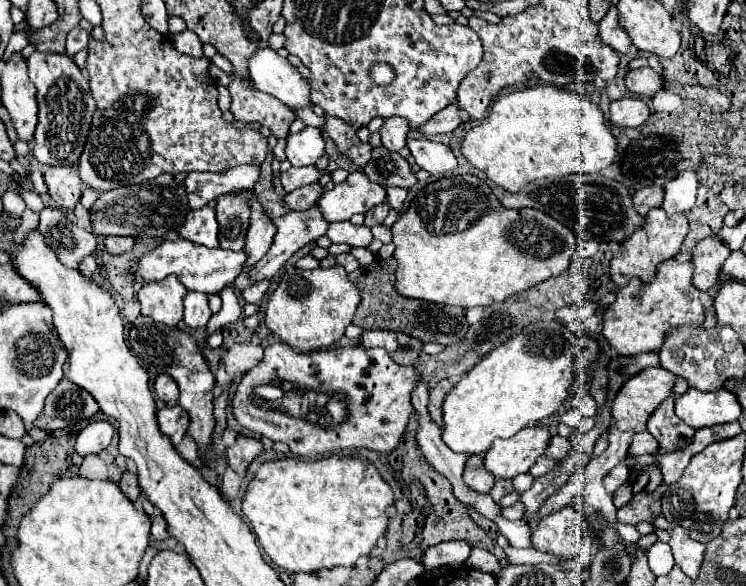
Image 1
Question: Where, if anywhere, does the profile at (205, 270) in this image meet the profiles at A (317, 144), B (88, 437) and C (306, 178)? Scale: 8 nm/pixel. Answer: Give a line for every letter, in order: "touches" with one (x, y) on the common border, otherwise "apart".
A: apart
B: apart
C: apart

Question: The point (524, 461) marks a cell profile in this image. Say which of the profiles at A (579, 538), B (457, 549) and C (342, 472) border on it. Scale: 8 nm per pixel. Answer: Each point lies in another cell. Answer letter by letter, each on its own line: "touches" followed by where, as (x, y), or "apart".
A: apart
B: apart
C: apart

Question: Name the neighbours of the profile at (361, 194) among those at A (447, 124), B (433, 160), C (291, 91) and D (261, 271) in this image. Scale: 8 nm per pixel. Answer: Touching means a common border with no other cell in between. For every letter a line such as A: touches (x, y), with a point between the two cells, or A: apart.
A: apart
B: apart
C: apart
D: touches (323, 214)

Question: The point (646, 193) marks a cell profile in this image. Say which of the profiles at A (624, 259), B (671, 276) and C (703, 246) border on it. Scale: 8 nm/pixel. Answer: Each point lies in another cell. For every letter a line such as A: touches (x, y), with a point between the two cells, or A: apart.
A: touches (652, 209)
B: apart
C: apart

